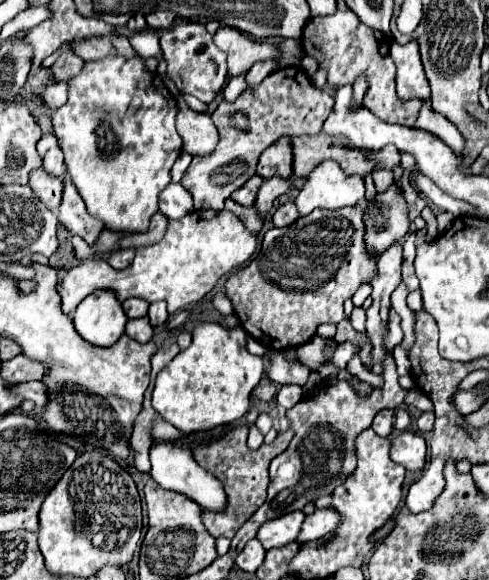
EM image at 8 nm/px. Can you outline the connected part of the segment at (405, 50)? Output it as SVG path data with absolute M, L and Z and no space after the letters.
M409 41L407 45L393 43L391 45L391 57L397 65L397 95L403 101L409 99L429 99L429 85L427 77L423 73L419 47L415 41Z

